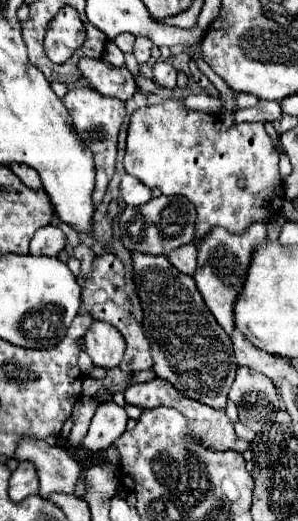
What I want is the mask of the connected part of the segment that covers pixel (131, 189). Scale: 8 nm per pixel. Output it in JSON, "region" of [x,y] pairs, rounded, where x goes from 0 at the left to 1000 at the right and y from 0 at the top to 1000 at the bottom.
{"region":[[[419,336],[406,344],[406,386],[419,393],[473,393],[507,382],[507,363],[487,359],[473,347],[460,347],[440,336]]]}

